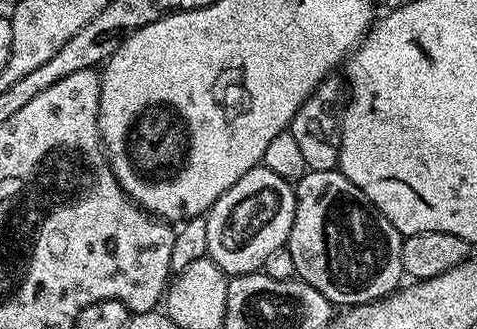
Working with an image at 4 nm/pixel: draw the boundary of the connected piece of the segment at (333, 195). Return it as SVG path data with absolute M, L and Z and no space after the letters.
M339 169L309 170L296 179L294 189L296 211L287 247L294 260L297 278L310 284L310 288L318 288L318 292L322 292L322 296L326 296L326 300L330 300L336 308L374 302L401 285L404 274L402 236L398 228L394 228L394 224L390 224L390 220L386 220L386 216L376 210L374 203L348 177L341 174Z

